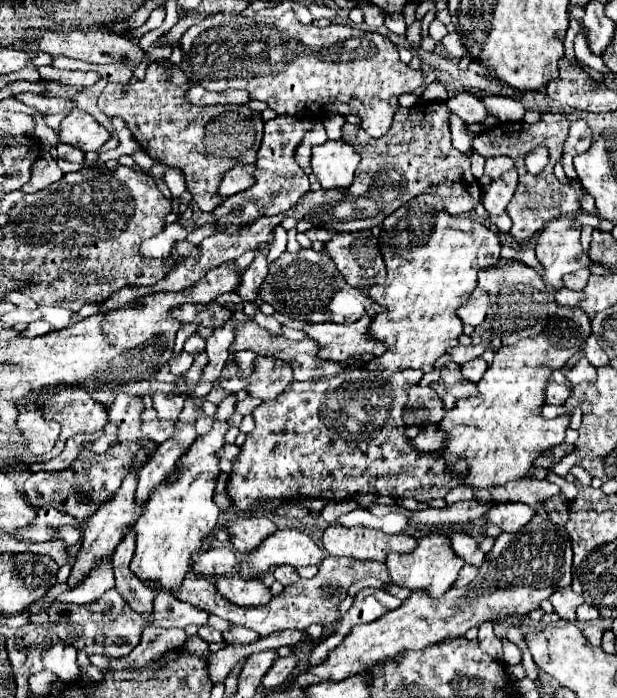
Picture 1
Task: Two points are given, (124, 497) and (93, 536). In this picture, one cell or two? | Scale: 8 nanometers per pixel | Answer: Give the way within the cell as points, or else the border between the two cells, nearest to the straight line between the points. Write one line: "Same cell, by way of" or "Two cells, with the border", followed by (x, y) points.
Same cell, by way of (104, 513)

